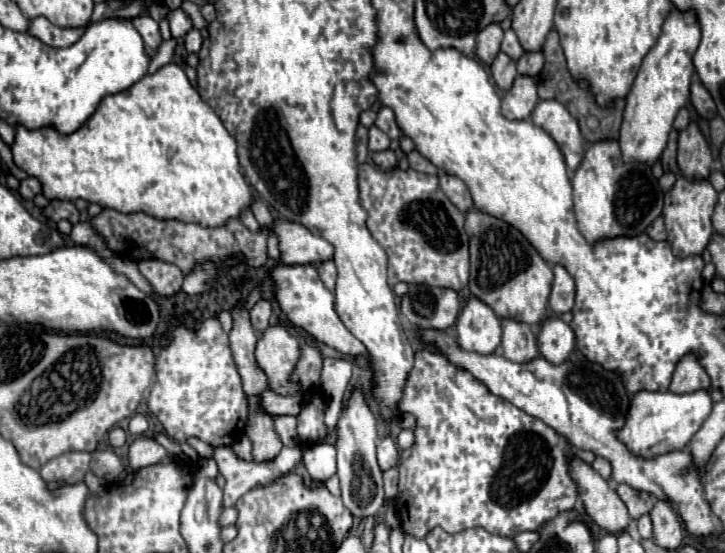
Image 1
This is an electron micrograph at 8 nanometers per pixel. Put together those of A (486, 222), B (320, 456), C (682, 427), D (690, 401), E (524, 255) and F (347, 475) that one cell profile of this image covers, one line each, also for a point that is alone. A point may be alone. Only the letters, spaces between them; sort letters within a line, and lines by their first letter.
A E
B
C D
F

